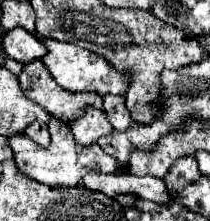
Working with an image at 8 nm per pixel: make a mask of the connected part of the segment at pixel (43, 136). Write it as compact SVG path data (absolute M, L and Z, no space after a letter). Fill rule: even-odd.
M33 122L31 126L25 128L24 133L28 133L29 138L41 146L47 146L50 142L50 134L47 132L47 126L41 122Z

